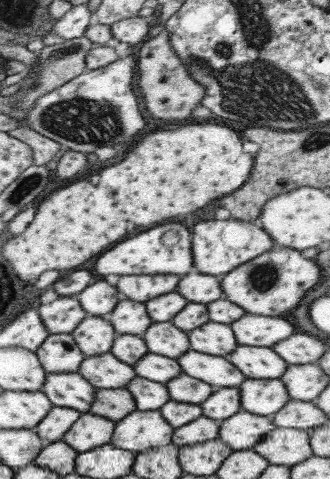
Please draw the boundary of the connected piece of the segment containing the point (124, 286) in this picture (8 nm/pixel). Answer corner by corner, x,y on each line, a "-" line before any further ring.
169,274
123,276
117,280
115,288
129,300
147,302
149,298
155,298
159,294
167,294
167,292
175,290
177,282
179,282
179,276
169,276

